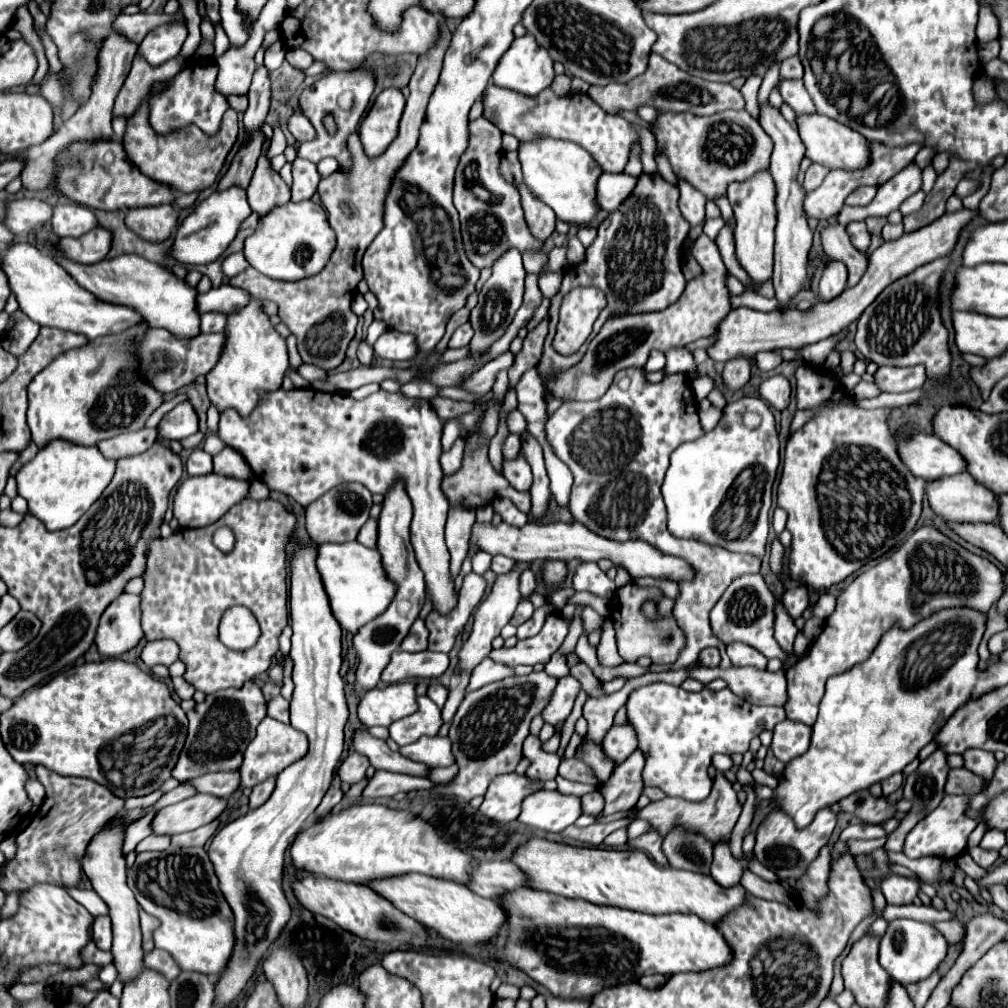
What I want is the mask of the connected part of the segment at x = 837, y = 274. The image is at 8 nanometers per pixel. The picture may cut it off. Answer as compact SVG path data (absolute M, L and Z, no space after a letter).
M830 261L820 277L818 299L832 301L846 289L846 267L840 261Z

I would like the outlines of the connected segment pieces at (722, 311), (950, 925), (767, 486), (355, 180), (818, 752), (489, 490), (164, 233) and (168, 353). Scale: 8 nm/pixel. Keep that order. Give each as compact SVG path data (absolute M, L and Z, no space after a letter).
M700 235L700 239L692 245L692 255L698 259L704 273L686 285L680 299L664 311L642 313L642 315L618 315L618 317L608 319L608 323L602 327L602 331L596 335L596 339L590 341L584 359L576 367L572 367L568 371L560 371L556 375L558 379L554 379L550 383L554 397L562 397L564 401L600 399L608 391L614 375L620 369L644 367L650 351L658 349L658 351L666 353L676 347L684 347L686 343L692 343L700 337L708 337L716 331L718 323L730 311L728 289L724 285L728 271L722 263L716 243L712 239L708 239L706 235Z
M952 919L952 921L944 921L944 923L932 923L942 935L946 935L946 941L948 941L948 945L952 947L952 945L958 945L962 939L964 939L964 935L966 935L966 929L964 929L964 925L960 923L960 921L956 921L956 919Z
M742 397L738 399L736 403L728 403L722 411L722 419L720 423L710 431L710 433L704 433L700 439L694 439L690 443L682 443L670 457L670 467L666 471L666 479L664 479L664 485L662 485L662 495L664 495L664 503L668 507L668 529L672 531L672 535L676 537L682 537L682 539L700 539L704 543L710 543L710 545L720 545L728 551L736 551L736 553L750 553L750 555L756 555L756 557L762 557L764 555L764 549L766 549L766 539L768 539L768 513L770 513L770 505L772 505L772 483L774 483L774 477L776 477L776 469L778 469L778 433L776 433L776 421L774 421L774 415L770 411L770 407L762 401L762 399L754 399L754 397Z
M440 17L440 43L432 47L430 53L422 55L418 59L418 67L410 79L410 97L406 101L404 115L400 119L398 137L390 143L390 147L378 155L368 157L362 149L360 135L354 131L348 137L348 149L354 159L354 171L350 175L346 173L332 173L330 177L322 179L318 185L320 201L328 213L328 223L334 229L338 243L336 249L328 261L328 265L306 279L288 283L288 281L272 281L270 277L258 273L256 269L246 269L244 273L230 279L230 285L246 289L256 299L270 299L278 305L278 315L282 323L296 335L298 339L298 353L302 355L304 363L316 365L324 371L336 369L346 355L348 343L354 337L354 329L358 323L358 317L352 311L352 299L356 295L356 287L362 281L362 255L366 247L374 241L374 237L384 227L384 199L388 195L388 187L392 185L392 175L400 171L404 165L404 159L408 159L410 151L414 151L420 135L420 125L424 121L428 99L438 83L442 59L450 43L450 31L446 29L446 19Z
M970 607L936 611L912 629L902 629L898 625L890 627L866 661L854 665L848 673L828 679L810 749L786 765L782 773L784 781L780 781L774 797L776 805L794 819L796 827L802 829L810 825L818 809L854 791L868 789L872 783L902 771L918 757L920 749L938 735L954 711L972 697L978 671L978 645L984 631L986 615L982 611L972 611Z
M476 429L476 433L472 433L466 439L466 451L464 451L462 469L458 473L442 479L442 489L448 495L448 499L454 505L462 505L462 507L468 507L468 509L476 509L476 507L482 507L482 505L490 503L492 501L492 495L504 495L504 497L508 497L512 501L520 501L520 509L524 513L528 513L528 509L530 509L530 495L516 491L502 475L498 475L492 469L492 465L488 461L488 447L478 447L476 445L476 437L478 437L478 429Z
M158 205L146 209L128 209L126 225L138 237L150 243L162 243L170 239L178 223L178 213L172 205Z
M148 329L148 335L144 337L144 343L140 343L138 349L142 375L146 375L148 383L154 389L158 389L164 395L172 395L178 389L190 385L198 375L206 375L218 363L224 343L226 343L226 333L208 333L182 341L172 337L166 329Z

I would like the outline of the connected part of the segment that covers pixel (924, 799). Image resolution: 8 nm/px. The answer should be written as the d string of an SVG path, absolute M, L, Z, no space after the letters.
M936 749L928 759L920 763L914 773L906 777L904 797L912 801L912 811L902 819L902 825L888 835L888 843L884 847L886 851L902 853L908 831L940 805L944 797L944 783L950 771L946 757L948 755L942 749Z

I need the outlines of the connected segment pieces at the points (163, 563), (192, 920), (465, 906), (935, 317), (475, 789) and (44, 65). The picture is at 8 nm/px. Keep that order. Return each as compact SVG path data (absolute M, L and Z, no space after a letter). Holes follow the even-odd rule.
M244 499L236 503L220 523L212 523L208 527L198 529L178 529L170 537L154 539L148 547L146 569L144 569L144 589L140 593L142 605L142 629L148 641L154 641L156 635L174 639L180 647L180 659L186 663L184 679L194 685L198 691L216 693L228 687L242 687L246 681L264 673L278 651L278 637L282 629L288 625L288 587L286 587L286 545L296 529L296 515L288 511L280 501L264 499ZM228 525L234 529L236 547L232 553L224 555L212 545L212 535L218 527ZM232 605L248 607L262 629L262 637L252 649L232 651L224 647L218 639L218 623L222 613Z
M202 847L188 849L166 849L152 853L138 853L134 865L128 871L128 887L132 889L138 905L152 917L160 921L160 927L154 929L156 949L168 951L182 971L198 971L210 977L218 977L232 953L234 933L232 933L232 911L218 889L218 879L214 875L208 853Z
M400 875L400 879L380 879L380 883L368 883L368 887L380 893L380 897L390 899L390 903L408 917L436 929L444 939L466 947L490 941L506 921L504 909L500 909L494 899L484 899L460 883L432 879L430 875Z
M936 259L928 265L918 267L914 273L888 285L872 305L858 319L856 347L858 351L876 365L910 367L924 363L928 377L946 383L950 371L950 349L948 331L944 329L938 313L938 281L948 267L948 259Z
M532 671L526 677L514 675L468 693L450 727L452 751L460 773L446 787L440 787L438 793L470 801L476 795L484 795L496 775L514 773L518 761L522 759L522 743L528 735L530 721L548 705L554 687L554 677L544 671Z
M26 5L20 6L15 13L12 28L22 34L23 40L35 51L38 60L38 69L30 83L40 83L40 79L48 73L48 61L39 36L33 29L33 18Z

